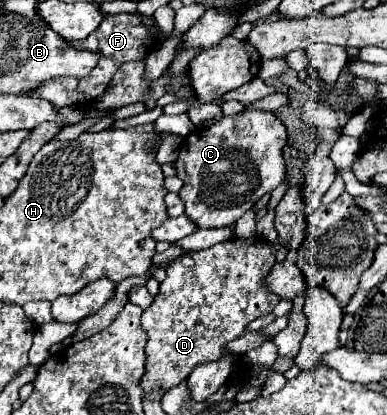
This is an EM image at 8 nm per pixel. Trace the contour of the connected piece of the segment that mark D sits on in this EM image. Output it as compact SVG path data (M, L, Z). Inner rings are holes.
M231 239L189 253L193 255L179 257L165 269L167 277L159 287L159 295L141 315L141 325L149 335L143 391L153 387L171 389L187 379L195 365L223 357L223 345L241 337L247 323L279 303L279 297L263 287L263 277L275 265L273 245L265 239Z

